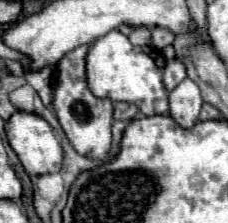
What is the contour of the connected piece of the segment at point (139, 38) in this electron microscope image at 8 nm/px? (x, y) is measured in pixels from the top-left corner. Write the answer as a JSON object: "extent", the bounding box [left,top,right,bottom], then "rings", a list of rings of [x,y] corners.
{"extent":[129,27,149,47],"rings":[[[137,27],[137,29],[133,29],[131,31],[131,35],[129,35],[129,39],[131,39],[131,43],[135,43],[137,47],[145,47],[147,43],[149,43],[149,29],[147,27]]]}

